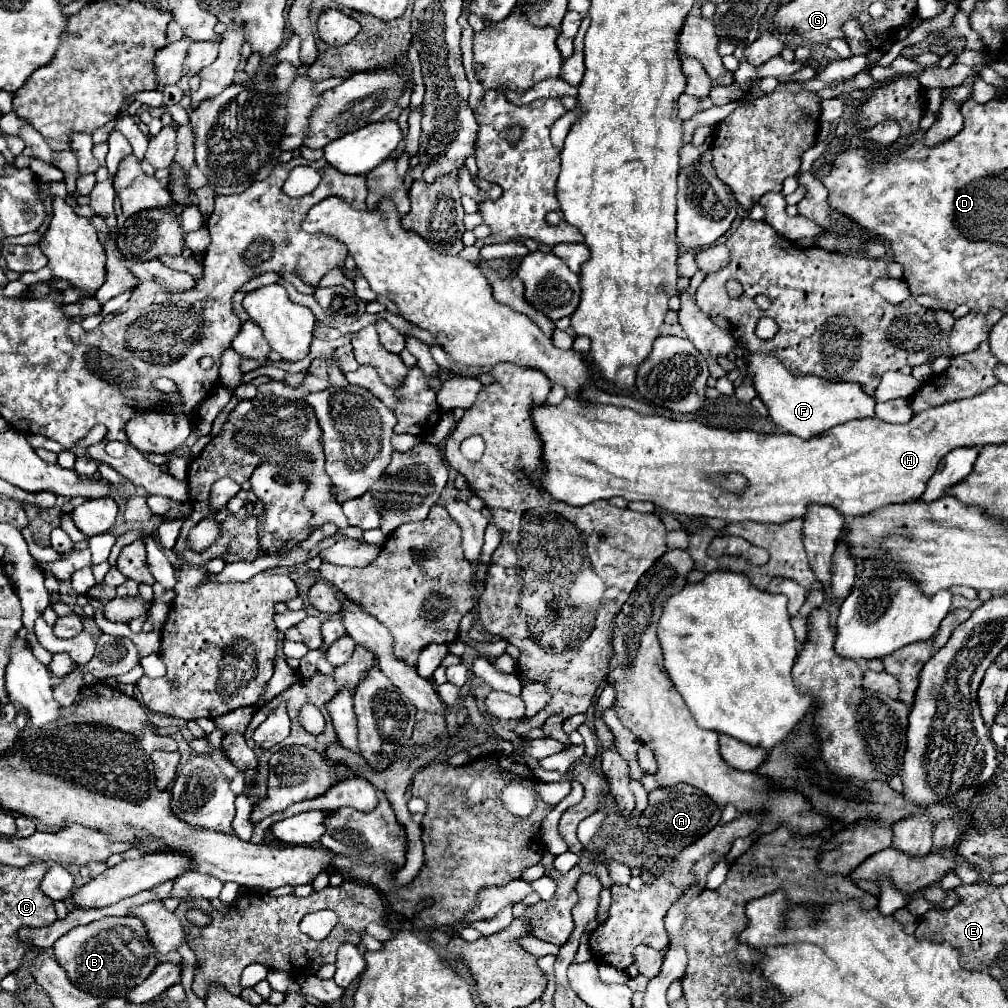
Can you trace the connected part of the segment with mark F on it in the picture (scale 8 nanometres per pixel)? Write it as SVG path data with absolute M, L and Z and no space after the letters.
M738 342L744 350L746 362L746 380L754 384L758 398L768 408L770 418L778 428L800 438L812 438L824 430L830 430L838 424L874 416L874 398L868 398L858 384L852 382L828 382L812 374L792 374L776 354L748 352L744 342Z

